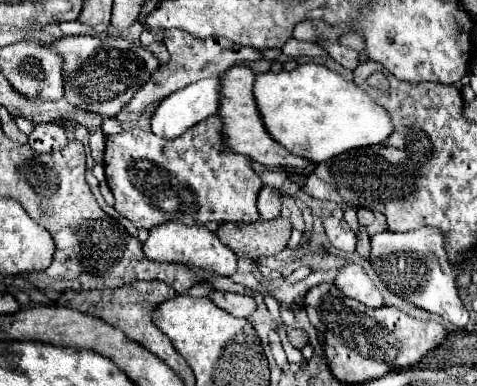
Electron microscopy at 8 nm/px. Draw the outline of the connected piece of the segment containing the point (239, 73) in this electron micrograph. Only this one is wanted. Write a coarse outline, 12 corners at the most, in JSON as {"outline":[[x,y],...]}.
{"outline":[[254,71],[222,73],[226,147],[264,167],[306,167],[266,133]]}

